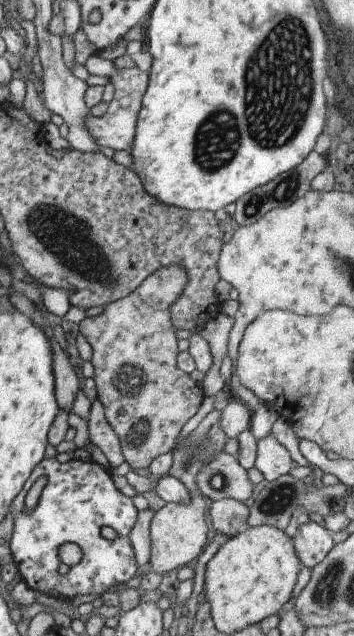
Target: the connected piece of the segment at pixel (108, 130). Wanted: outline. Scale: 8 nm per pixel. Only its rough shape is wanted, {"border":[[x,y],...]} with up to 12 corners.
{"border":[[97,52],[84,65],[114,96],[104,115],[88,111],[100,147],[130,152],[148,72],[118,69]]}

